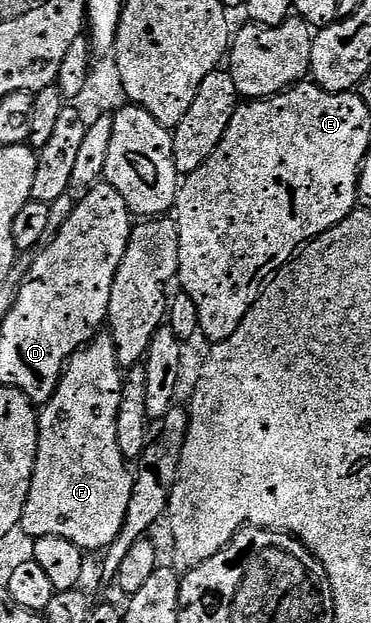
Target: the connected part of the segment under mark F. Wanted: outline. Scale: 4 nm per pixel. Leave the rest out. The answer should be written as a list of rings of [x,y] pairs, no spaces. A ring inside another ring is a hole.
[[[107,334],[94,335],[85,347],[80,348],[66,362],[57,389],[50,400],[44,401],[37,418],[37,453],[33,458],[29,493],[19,525],[28,535],[34,538],[67,538],[82,550],[105,550],[117,539],[125,522],[129,494],[133,489],[132,479],[121,473],[121,468],[117,465],[118,457],[114,452],[117,447],[116,418],[122,383],[123,372],[117,362],[113,340]]]

